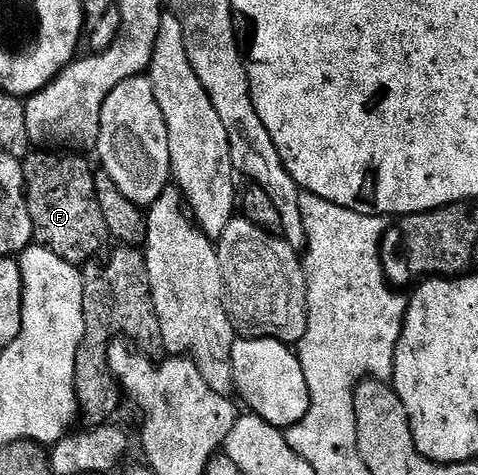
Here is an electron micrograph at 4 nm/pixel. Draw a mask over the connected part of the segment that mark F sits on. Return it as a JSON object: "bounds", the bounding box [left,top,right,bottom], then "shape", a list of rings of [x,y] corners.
{"bounds":[25,153,109,265],"shape":[[[39,153],[43,155],[28,154],[25,159],[25,175],[29,180],[29,202],[31,205],[31,214],[35,216],[35,239],[42,246],[49,248],[53,253],[57,253],[57,257],[61,257],[65,261],[76,265],[83,265],[86,259],[91,259],[103,247],[103,242],[108,242],[109,234],[105,223],[105,213],[101,211],[101,205],[95,196],[95,177],[96,172],[91,171],[91,167],[86,163],[84,156],[79,153]]]}

